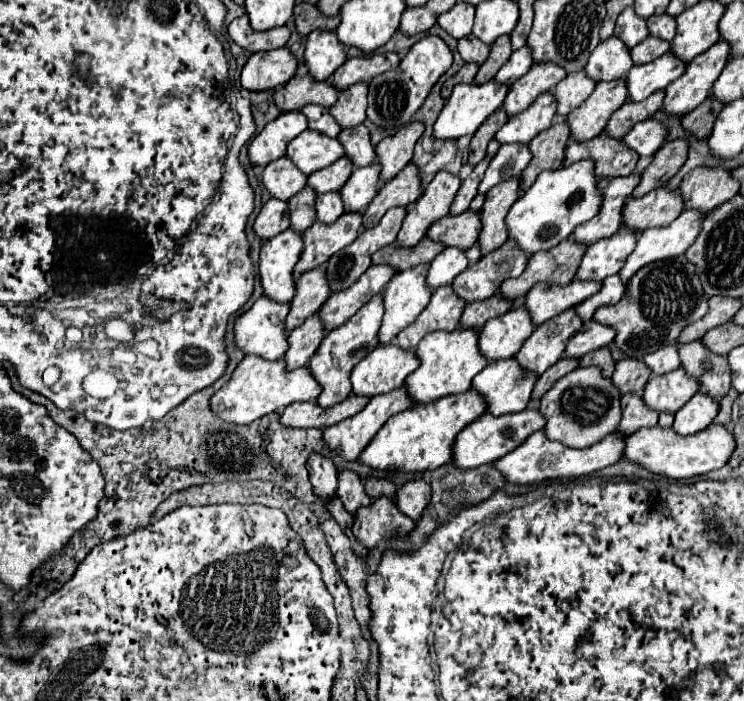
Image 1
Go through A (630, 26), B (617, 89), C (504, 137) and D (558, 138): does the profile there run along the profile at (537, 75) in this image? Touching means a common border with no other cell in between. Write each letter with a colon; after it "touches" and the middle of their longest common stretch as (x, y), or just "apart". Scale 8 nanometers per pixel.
A: apart
B: apart
C: touches (530, 103)
D: apart

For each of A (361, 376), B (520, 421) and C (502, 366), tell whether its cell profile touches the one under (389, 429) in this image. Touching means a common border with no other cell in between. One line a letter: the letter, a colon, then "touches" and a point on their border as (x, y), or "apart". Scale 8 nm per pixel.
A: apart
B: touches (463, 429)
C: touches (481, 395)

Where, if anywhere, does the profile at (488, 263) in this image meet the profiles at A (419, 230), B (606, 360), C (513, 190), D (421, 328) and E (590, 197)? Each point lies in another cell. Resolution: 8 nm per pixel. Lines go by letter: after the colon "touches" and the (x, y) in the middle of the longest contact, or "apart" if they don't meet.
A: apart
B: apart
C: touches (496, 247)
D: touches (457, 294)
E: touches (519, 246)

